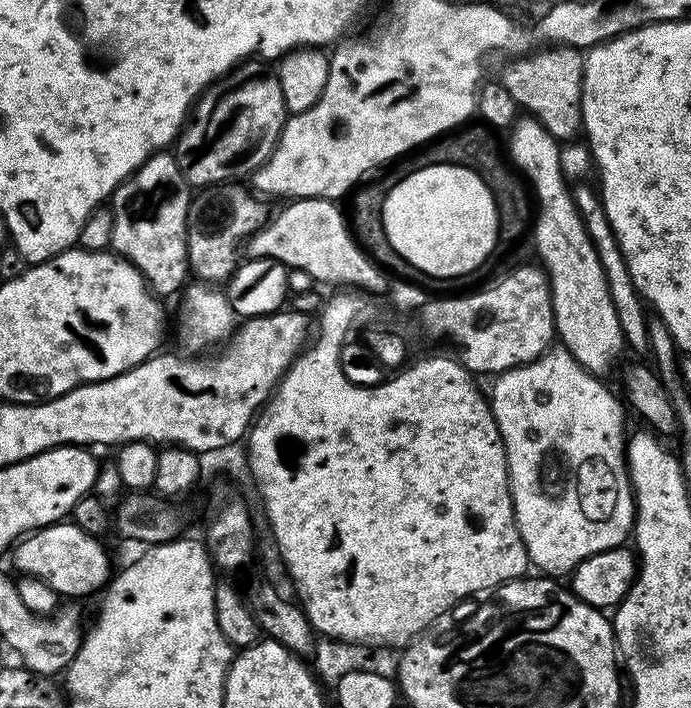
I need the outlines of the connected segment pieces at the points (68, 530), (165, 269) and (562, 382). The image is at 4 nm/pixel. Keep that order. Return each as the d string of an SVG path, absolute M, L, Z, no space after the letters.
M74 522L50 524L25 535L15 545L11 556L20 574L47 580L57 597L80 598L76 596L88 596L100 587L101 591L113 575L112 560L100 538L99 535L82 530Z
M168 150L154 153L132 176L122 181L110 197L110 209L113 216L111 251L129 260L144 276L148 287L157 297L165 298L164 296L176 291L179 293L185 287L187 276L190 276L188 208L192 204L193 197L188 179L184 177L180 169L180 163L176 161L175 155Z
M558 344L549 348L538 359L531 360L528 364L512 368L508 372L499 373L494 392L490 397L492 416L496 420L496 425L506 450L506 458L508 459L508 479L512 482L512 501L514 502L516 525L520 531L522 542L528 551L529 561L535 567L537 564L541 568L537 569L544 574L556 574L552 572L571 573L572 569L586 558L611 548L621 547L625 543L623 540L627 536L629 539L634 532L636 498L632 495L632 481L628 479L628 462L626 459L628 430L624 428L626 418L619 400L608 390L604 382L599 377L585 371L577 360L573 358L573 355L563 345Z

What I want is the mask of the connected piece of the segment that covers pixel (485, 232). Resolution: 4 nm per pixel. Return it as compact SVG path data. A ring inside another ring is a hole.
M459 162L428 164L387 189L382 222L390 246L410 266L431 276L449 278L472 272L496 248L496 199L477 172Z

